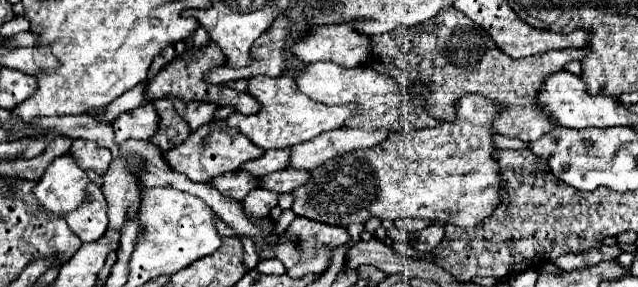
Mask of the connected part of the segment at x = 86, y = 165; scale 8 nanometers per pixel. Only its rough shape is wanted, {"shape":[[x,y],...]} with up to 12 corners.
{"shape":[[76,139],[70,155],[82,169],[104,175],[112,155],[96,141]]}

